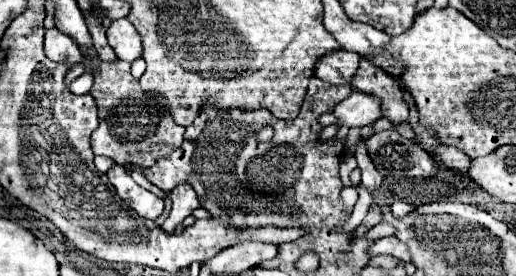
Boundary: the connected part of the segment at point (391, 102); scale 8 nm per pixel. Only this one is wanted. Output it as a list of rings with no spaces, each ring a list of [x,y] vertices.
[[[368,59],[360,61],[360,69],[352,81],[352,89],[370,95],[380,95],[382,113],[386,119],[394,123],[404,123],[408,119],[408,105],[402,99],[400,85],[392,75],[388,75],[384,69],[378,69]]]

